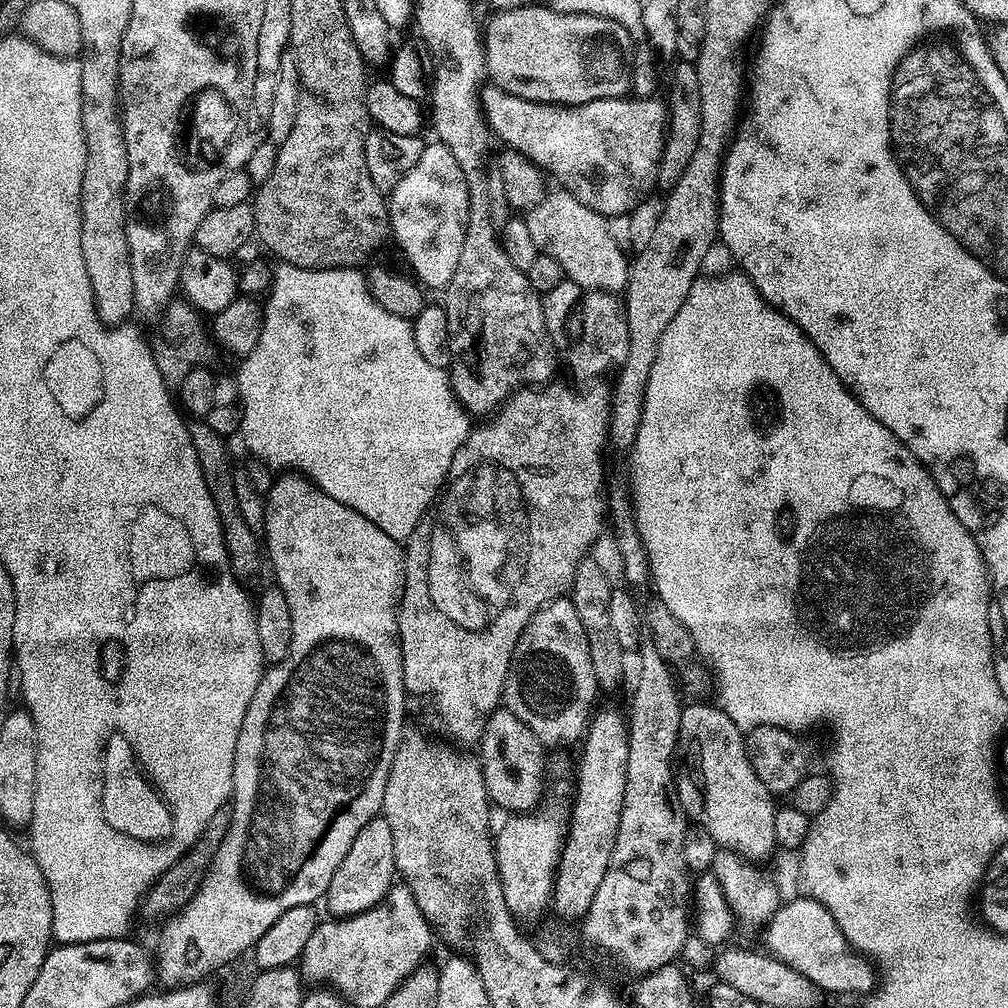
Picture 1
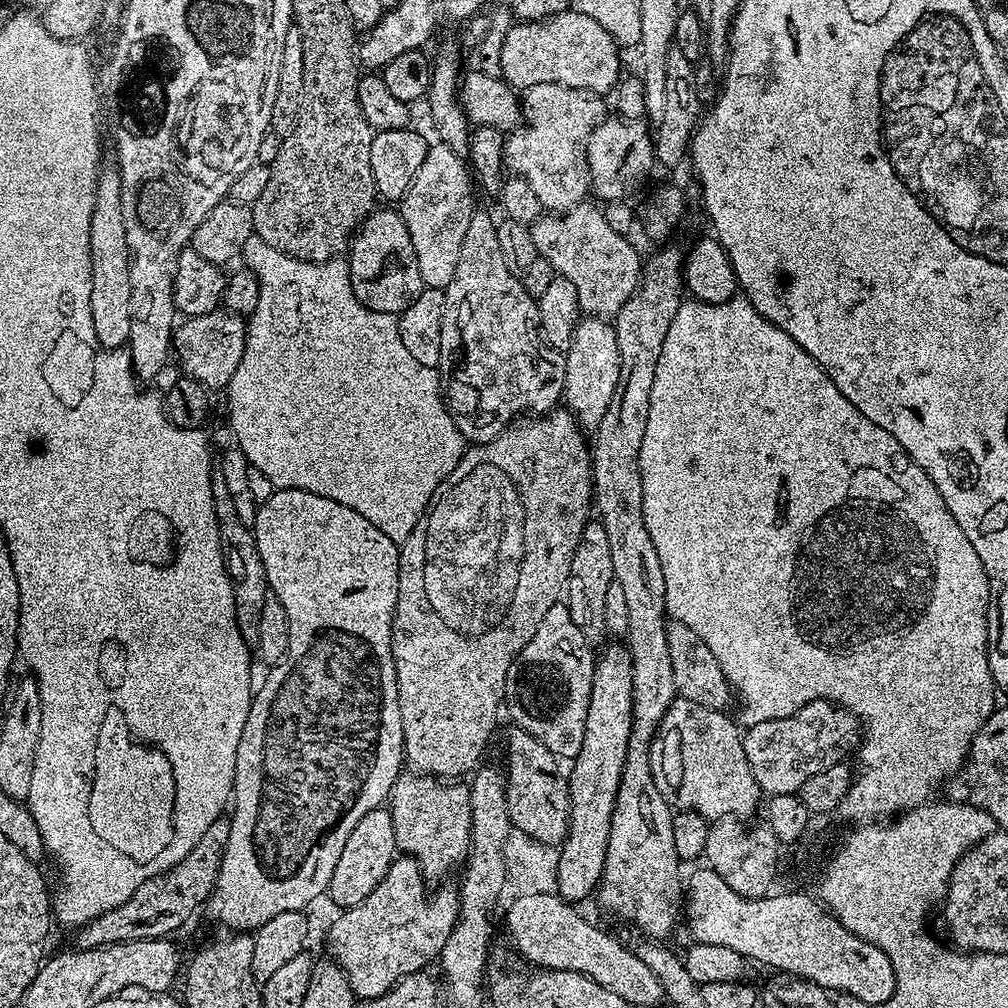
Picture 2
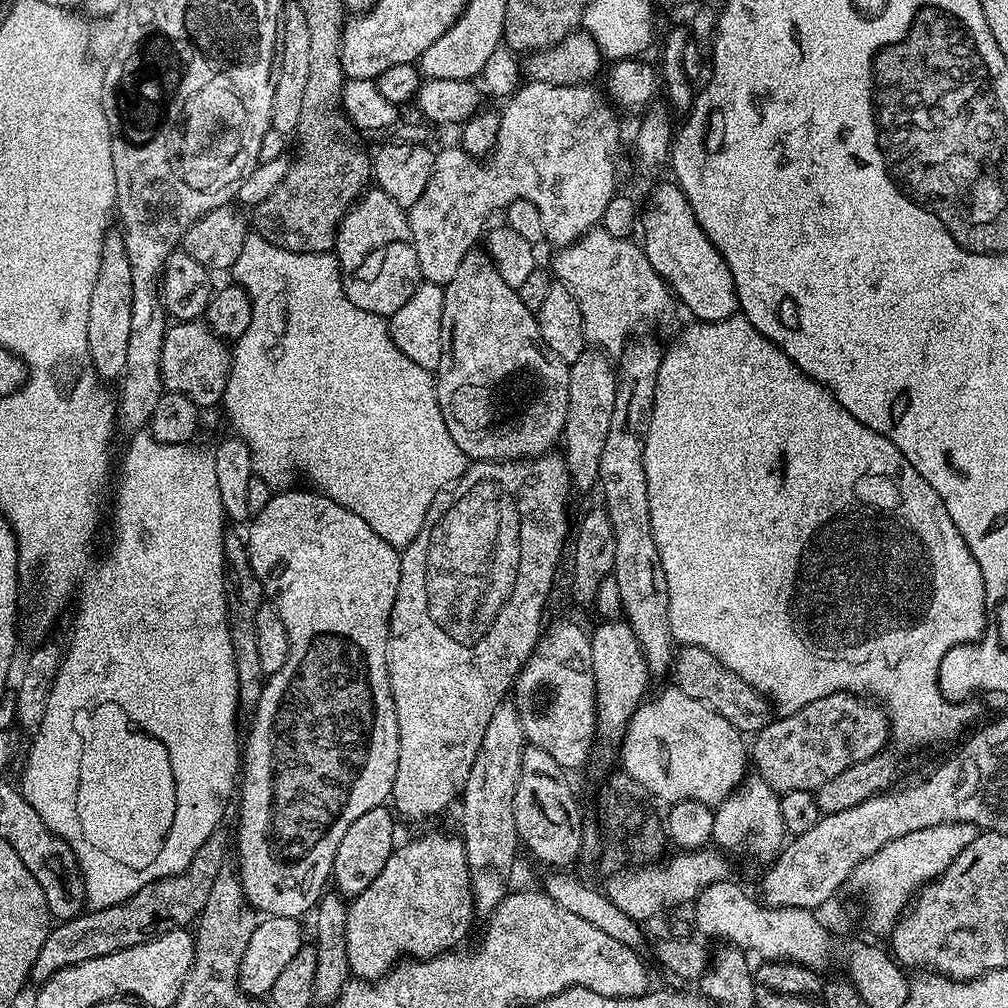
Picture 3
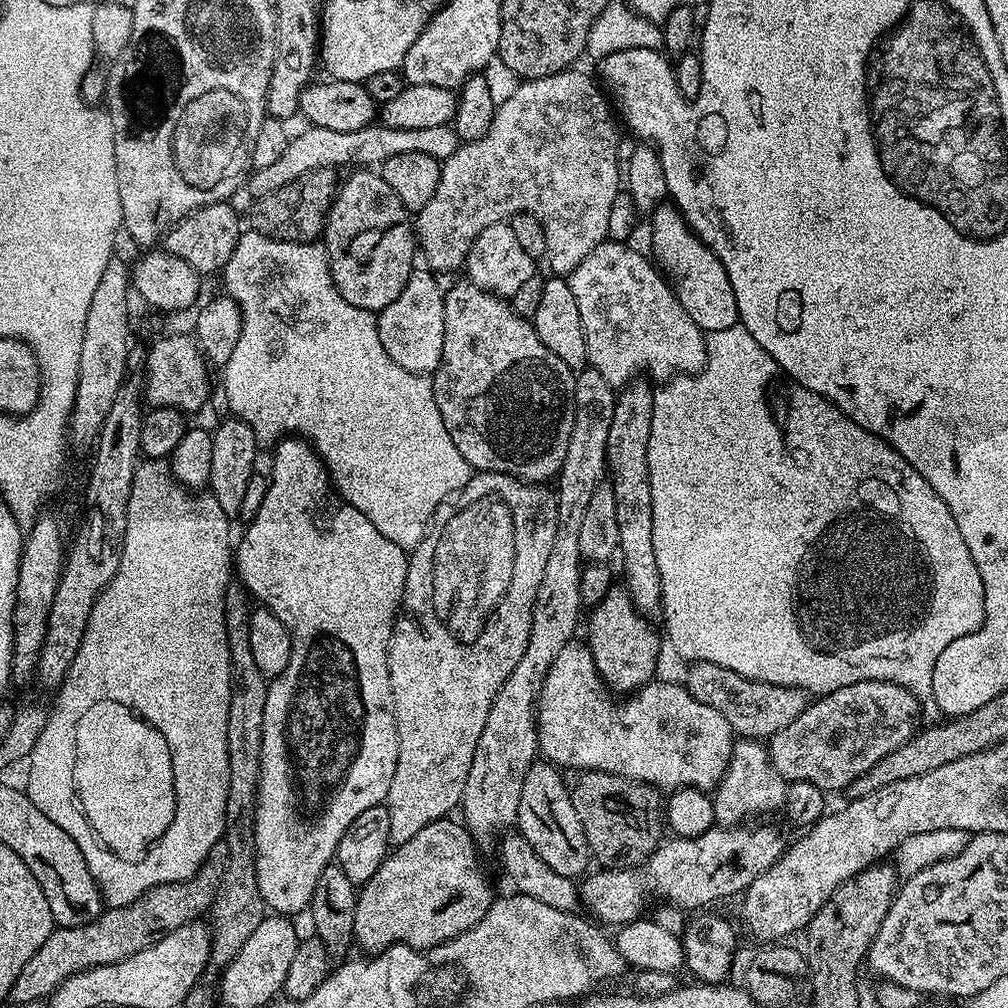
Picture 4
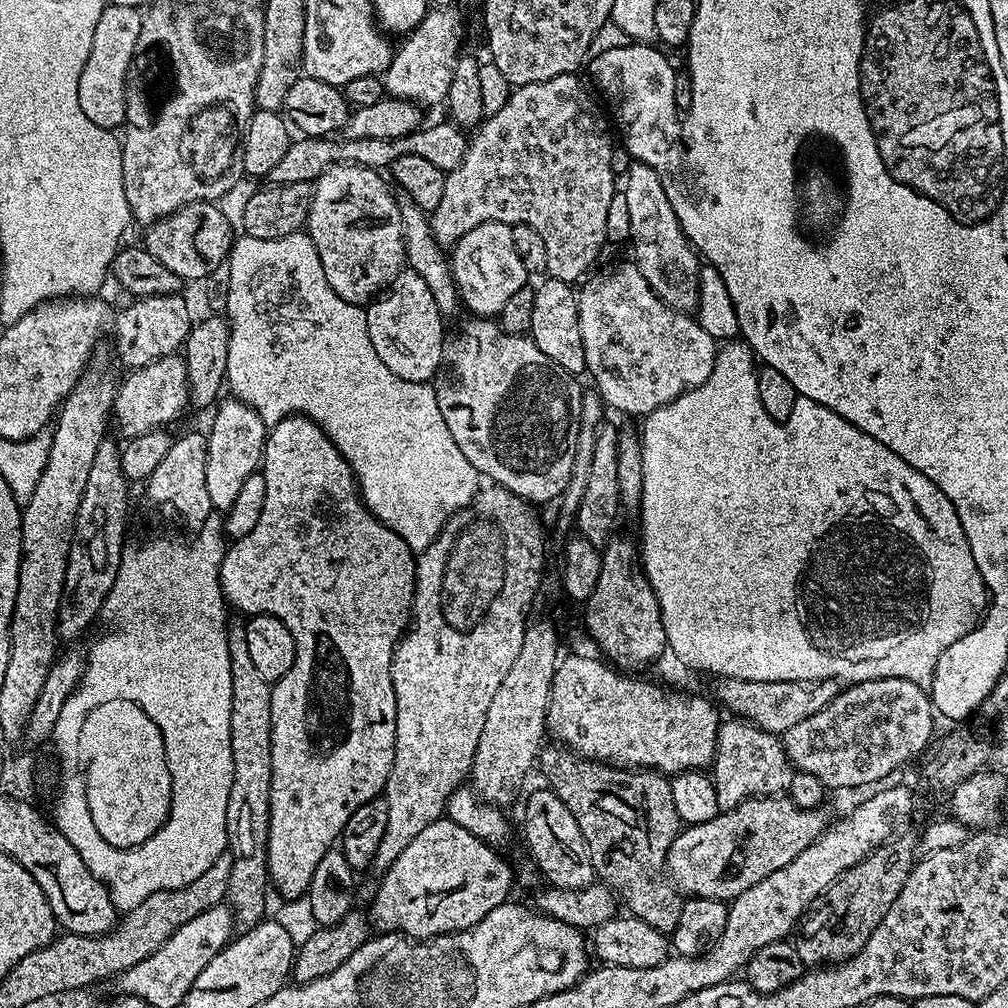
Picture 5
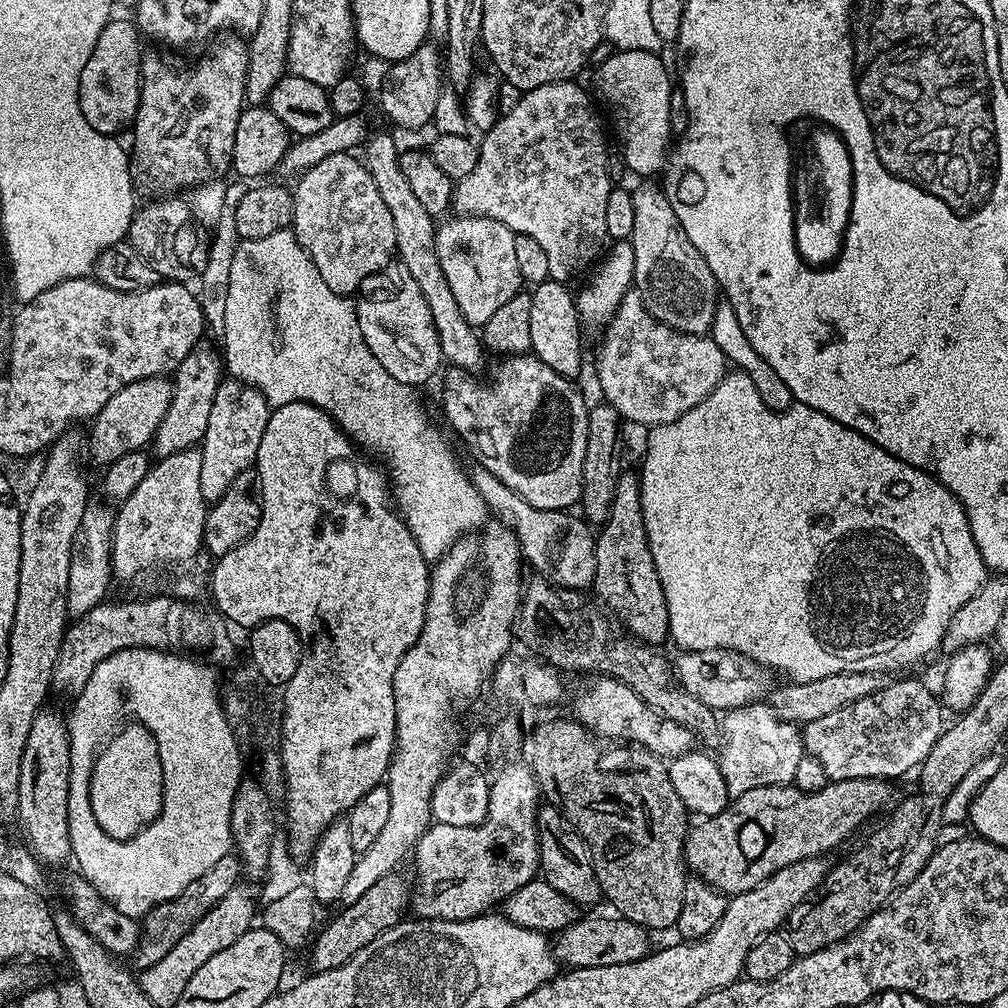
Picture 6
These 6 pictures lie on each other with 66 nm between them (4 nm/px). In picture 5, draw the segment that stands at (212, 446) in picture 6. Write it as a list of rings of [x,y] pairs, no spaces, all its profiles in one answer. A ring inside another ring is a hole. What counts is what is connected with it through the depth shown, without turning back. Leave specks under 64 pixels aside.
[[[221,399],[215,405],[216,417],[212,420],[212,429],[207,429],[206,432],[206,489],[213,509],[220,514],[228,512],[230,506],[234,506],[246,478],[250,478],[250,474],[261,467],[266,435],[266,425],[253,408],[246,406],[241,400],[227,399]]]

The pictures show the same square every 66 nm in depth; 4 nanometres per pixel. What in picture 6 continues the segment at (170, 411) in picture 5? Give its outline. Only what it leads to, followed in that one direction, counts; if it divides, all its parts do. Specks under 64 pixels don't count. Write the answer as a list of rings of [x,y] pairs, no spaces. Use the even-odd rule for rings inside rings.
[[[151,376],[138,382],[130,382],[102,406],[100,413],[91,421],[92,433],[86,436],[86,452],[99,466],[113,464],[122,454],[139,452],[153,443],[166,410],[172,401],[172,380],[162,376]]]

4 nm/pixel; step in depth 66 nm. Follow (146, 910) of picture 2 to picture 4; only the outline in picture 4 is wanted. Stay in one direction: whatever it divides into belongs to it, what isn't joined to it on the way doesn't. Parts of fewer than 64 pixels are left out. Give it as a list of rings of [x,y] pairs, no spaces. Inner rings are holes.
[[[221,839],[188,880],[154,886],[134,902],[108,908],[101,912],[97,920],[91,920],[82,926],[53,927],[50,938],[46,938],[46,942],[42,942],[42,946],[34,950],[30,962],[22,966],[12,987],[11,1003],[26,1006],[35,1000],[43,1001],[51,997],[66,978],[94,966],[122,962],[122,958],[130,958],[130,954],[138,954],[138,950],[146,950],[146,946],[153,944],[165,932],[173,932],[178,930],[178,926],[199,921],[203,917],[200,915],[203,912],[205,915],[211,909],[214,894],[218,894],[218,882],[222,882],[222,874],[226,874],[227,861],[228,843]]]

